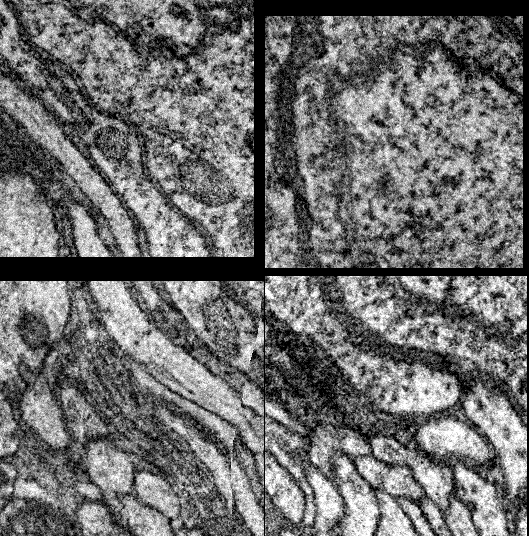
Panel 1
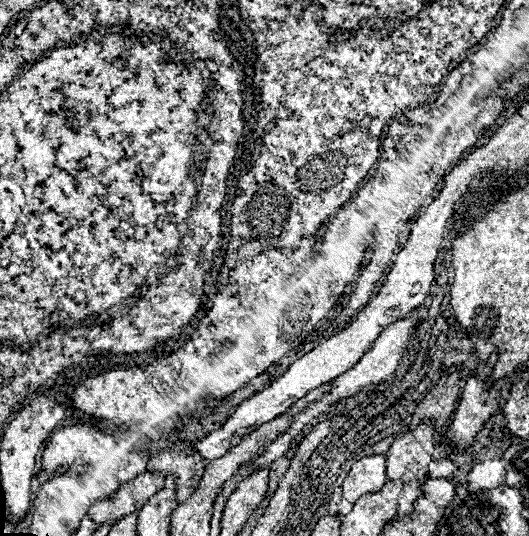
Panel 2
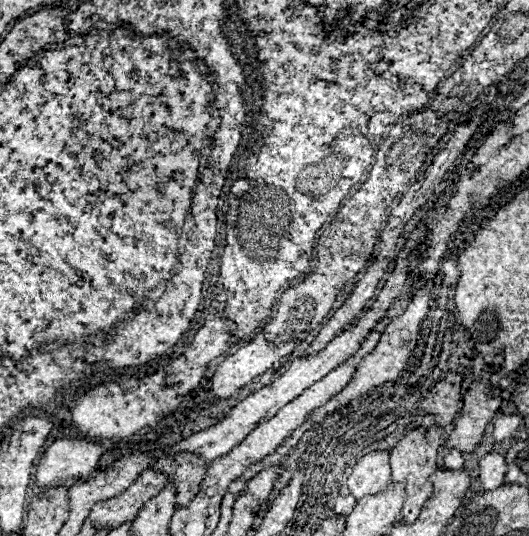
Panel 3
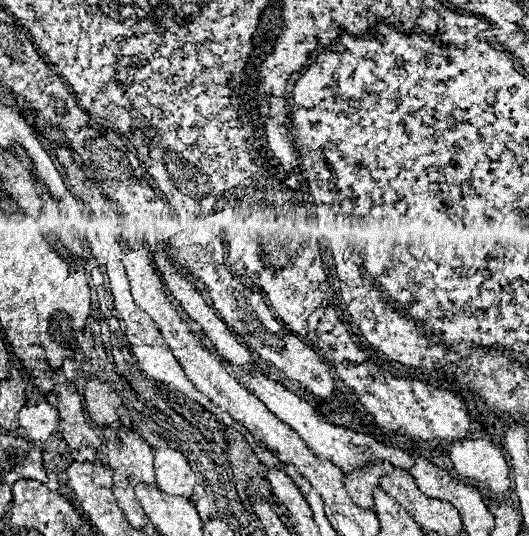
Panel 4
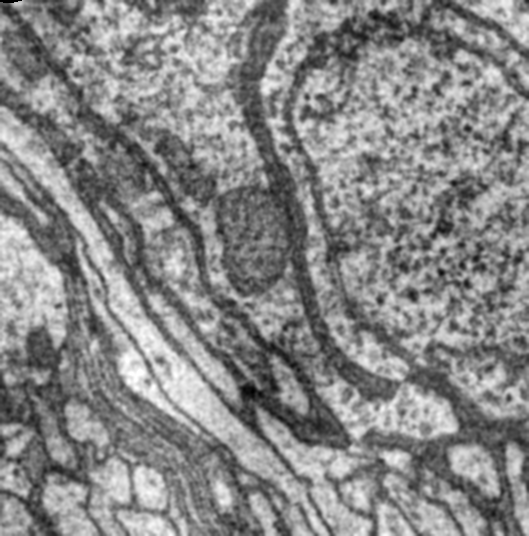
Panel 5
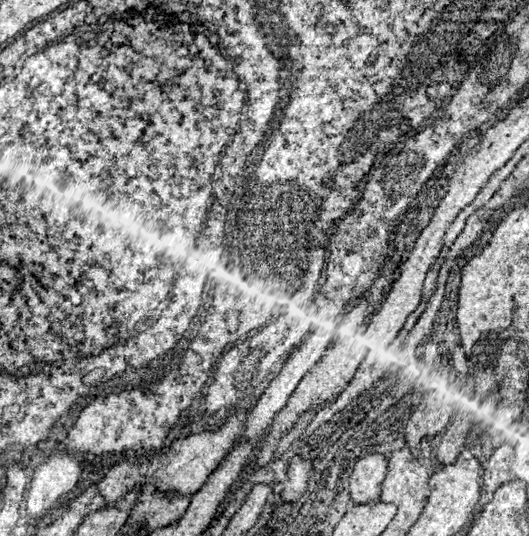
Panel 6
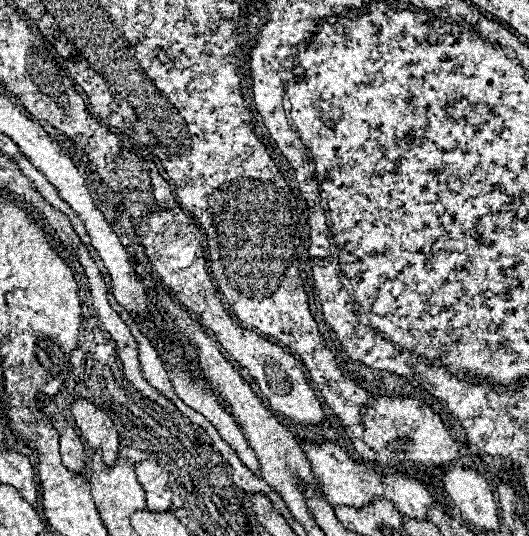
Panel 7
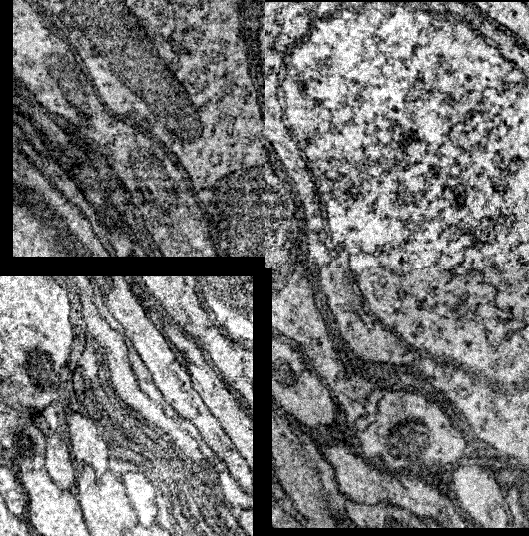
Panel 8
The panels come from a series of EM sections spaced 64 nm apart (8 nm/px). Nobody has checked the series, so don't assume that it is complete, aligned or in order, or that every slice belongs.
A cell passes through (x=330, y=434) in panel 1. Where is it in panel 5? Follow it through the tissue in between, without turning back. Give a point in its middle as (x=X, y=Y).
(x=358, y=492)

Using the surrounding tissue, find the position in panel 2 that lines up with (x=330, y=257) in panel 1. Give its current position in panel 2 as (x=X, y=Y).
(x=198, y=247)

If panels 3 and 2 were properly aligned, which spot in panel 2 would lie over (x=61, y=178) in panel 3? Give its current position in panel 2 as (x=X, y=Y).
(x=67, y=172)

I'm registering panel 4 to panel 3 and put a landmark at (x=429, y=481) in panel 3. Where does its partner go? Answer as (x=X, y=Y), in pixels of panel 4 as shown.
(x=115, y=476)

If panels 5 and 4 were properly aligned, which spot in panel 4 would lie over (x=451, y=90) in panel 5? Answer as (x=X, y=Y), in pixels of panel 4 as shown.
(x=461, y=76)

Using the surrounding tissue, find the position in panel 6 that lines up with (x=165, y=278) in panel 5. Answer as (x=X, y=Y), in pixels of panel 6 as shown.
(x=362, y=272)

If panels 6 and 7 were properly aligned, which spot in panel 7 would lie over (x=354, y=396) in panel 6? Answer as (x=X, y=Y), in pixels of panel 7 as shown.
(x=168, y=399)

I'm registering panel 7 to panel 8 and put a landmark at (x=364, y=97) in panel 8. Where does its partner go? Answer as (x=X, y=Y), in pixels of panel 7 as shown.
(x=365, y=95)

